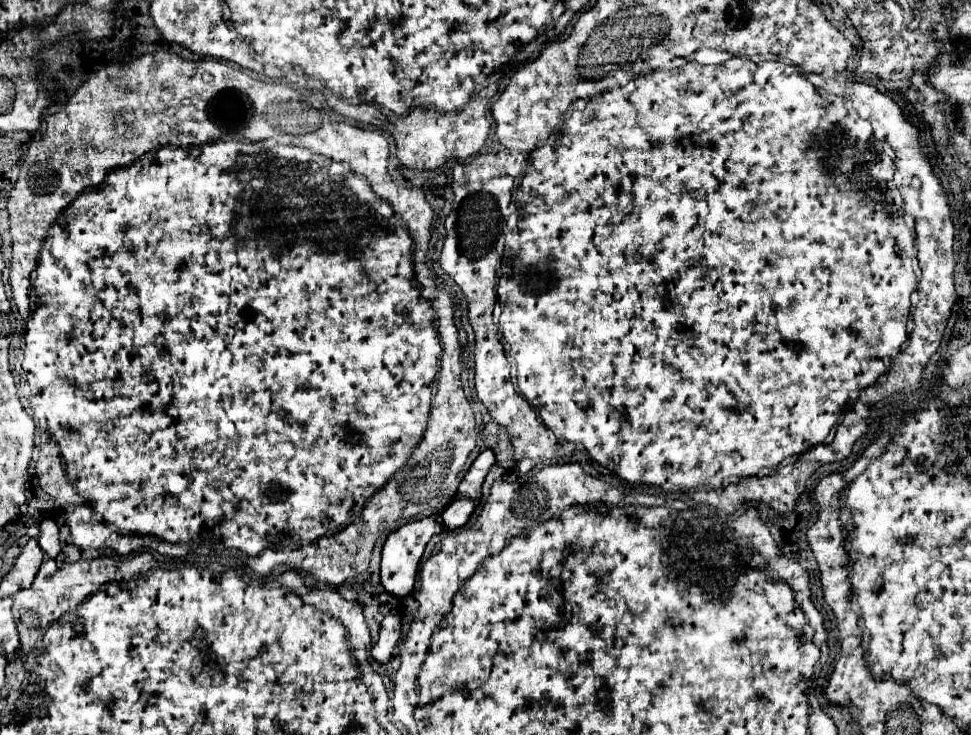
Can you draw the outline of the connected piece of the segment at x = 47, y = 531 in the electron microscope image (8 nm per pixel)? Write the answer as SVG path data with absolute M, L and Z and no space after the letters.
M44 518L40 522L40 548L50 556L56 558L60 554L60 542L58 542L58 524L52 518Z

